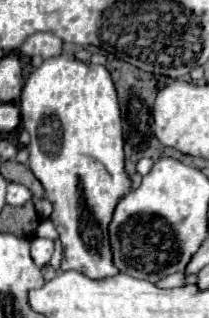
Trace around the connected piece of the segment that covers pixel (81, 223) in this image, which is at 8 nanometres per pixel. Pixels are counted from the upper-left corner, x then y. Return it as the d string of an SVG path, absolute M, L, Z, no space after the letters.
M72 55L50 57L40 67L36 67L26 79L20 97L20 111L22 111L22 127L30 135L28 145L30 169L36 175L36 179L44 185L46 199L54 207L50 221L58 229L64 247L62 271L74 269L94 279L112 277L114 273L118 273L118 269L114 269L112 263L106 225L110 223L118 197L130 191L130 179L124 169L122 119L110 71L104 65L84 63Z

